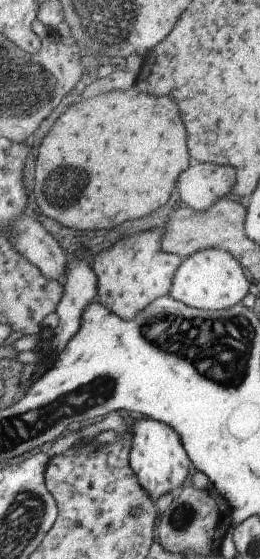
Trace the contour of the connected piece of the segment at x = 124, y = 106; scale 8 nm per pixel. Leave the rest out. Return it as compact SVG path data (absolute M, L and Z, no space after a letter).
M115 90L91 100L75 104L59 118L53 132L47 136L39 167L35 167L35 186L31 200L41 200L43 212L65 226L79 230L115 228L127 220L143 218L165 206L185 170L191 168L187 126L179 104L169 96L155 96L133 90Z

